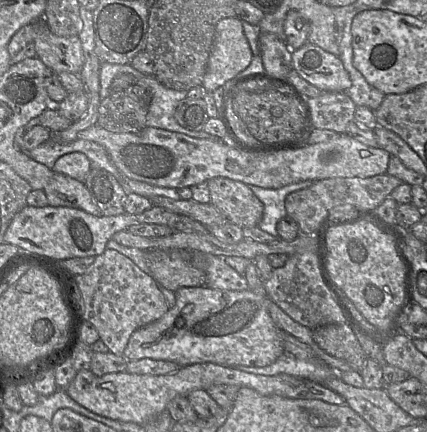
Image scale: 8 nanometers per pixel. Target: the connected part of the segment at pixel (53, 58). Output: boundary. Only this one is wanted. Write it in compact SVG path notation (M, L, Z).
M44 19L32 23L36 23L35 49L37 57L53 73L79 74L84 64L79 37L63 37L53 34Z

